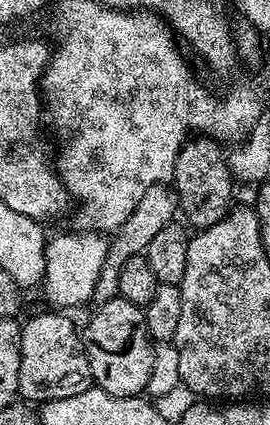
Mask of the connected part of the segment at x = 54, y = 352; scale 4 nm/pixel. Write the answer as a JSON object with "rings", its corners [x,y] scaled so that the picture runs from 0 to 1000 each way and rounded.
{"rings":[[[178,729],[78,762],[78,840],[70,842],[74,939],[93,946],[278,936],[337,911],[330,847],[304,784],[252,753],[252,741]]]}

